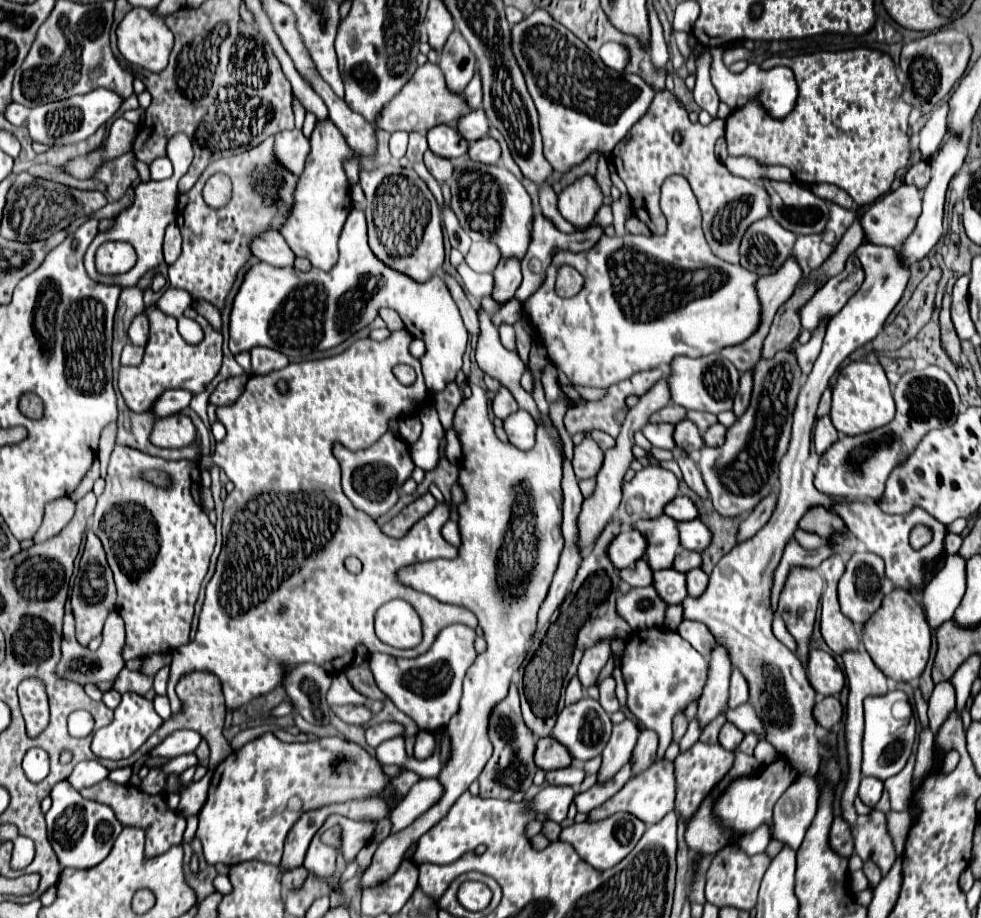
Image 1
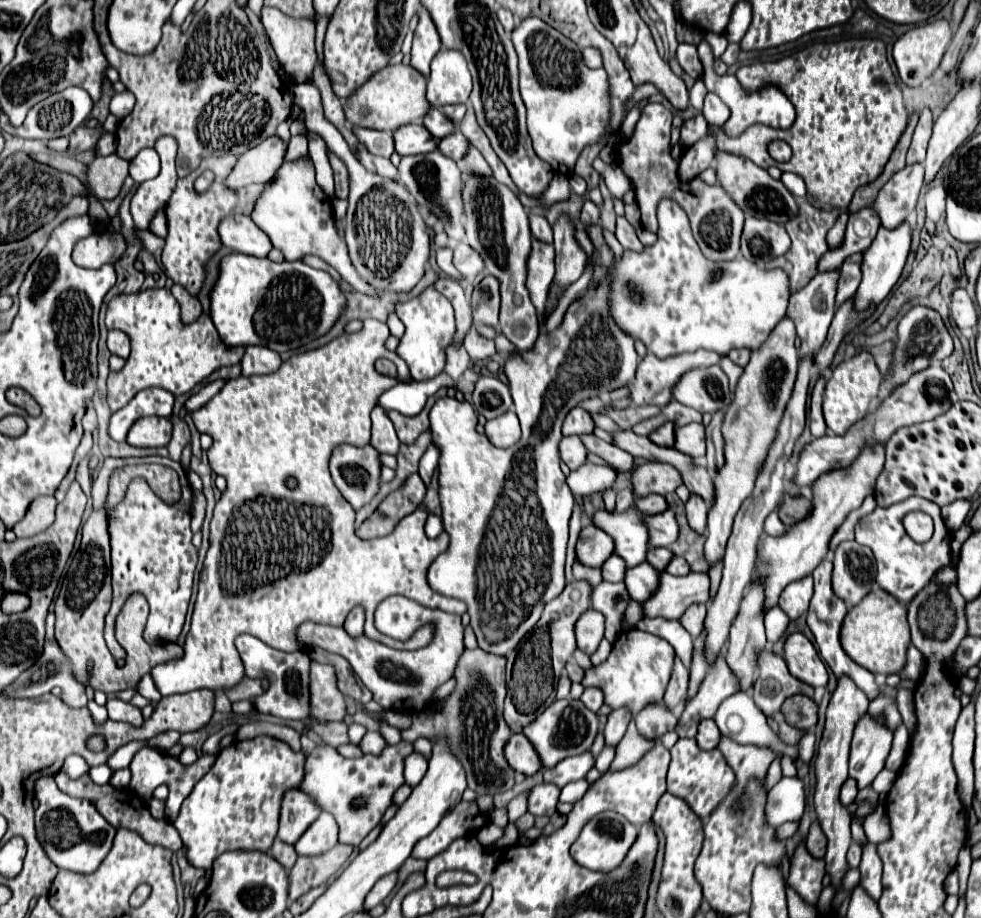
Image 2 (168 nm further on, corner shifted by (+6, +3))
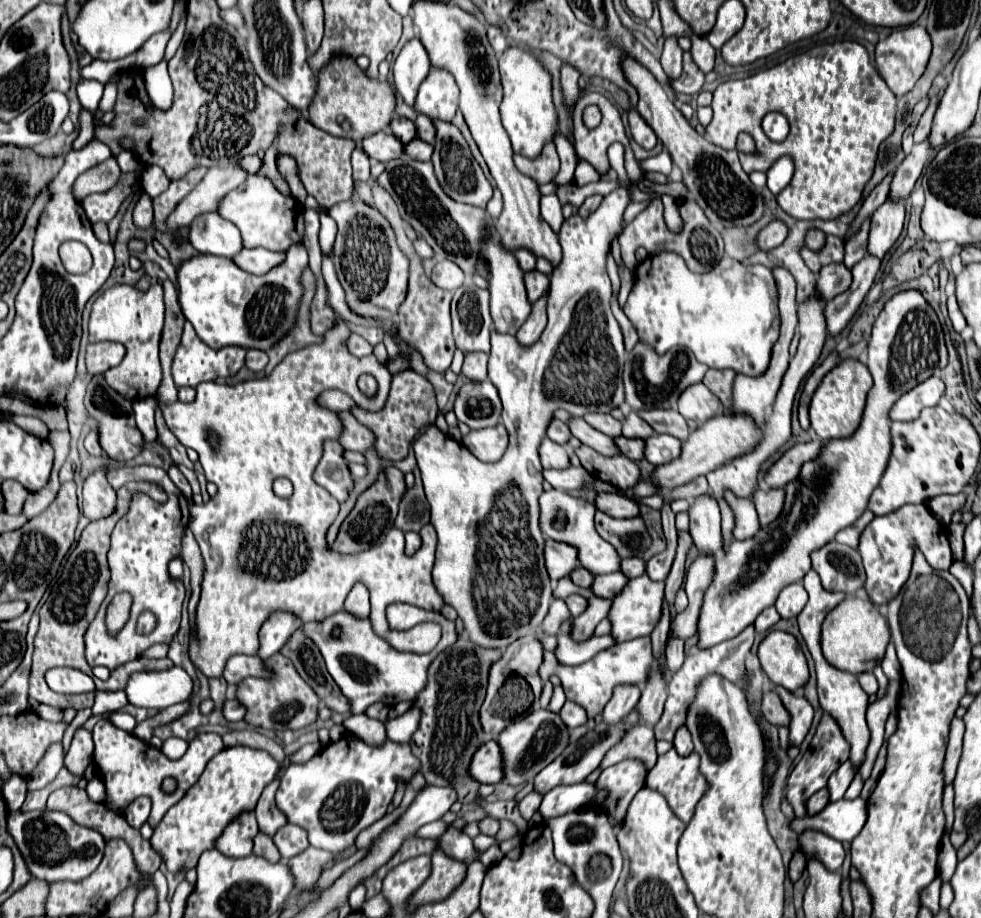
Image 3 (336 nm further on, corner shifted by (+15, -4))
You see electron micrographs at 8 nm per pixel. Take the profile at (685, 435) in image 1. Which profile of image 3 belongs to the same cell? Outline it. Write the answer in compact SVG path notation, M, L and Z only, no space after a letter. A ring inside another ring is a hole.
M617 436L617 438L613 438L613 442L615 442L617 450L619 450L623 456L627 456L627 458L631 458L631 460L635 460L635 462L643 460L643 452L641 452L643 442L641 442L641 440L631 440L631 438L625 438L625 436Z

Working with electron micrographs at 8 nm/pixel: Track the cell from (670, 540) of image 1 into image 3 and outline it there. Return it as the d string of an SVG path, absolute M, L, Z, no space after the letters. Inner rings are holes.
M547 490L539 496L539 510L541 510L539 526L541 526L543 538L551 538L551 540L575 546L579 564L585 570L589 570L591 574L609 574L619 570L621 558L617 556L617 552L613 552L613 548L609 548L609 544L605 544L605 540L601 540L601 536L597 536L597 530L593 528L595 508L591 502L585 502L583 498L573 498L563 490Z

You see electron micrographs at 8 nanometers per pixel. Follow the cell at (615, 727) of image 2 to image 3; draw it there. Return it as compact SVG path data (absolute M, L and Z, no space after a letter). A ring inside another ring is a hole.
M619 684L619 686L615 686L611 700L607 702L607 706L603 710L603 720L607 724L621 722L621 718L627 716L637 706L639 696L641 696L641 688L637 684Z

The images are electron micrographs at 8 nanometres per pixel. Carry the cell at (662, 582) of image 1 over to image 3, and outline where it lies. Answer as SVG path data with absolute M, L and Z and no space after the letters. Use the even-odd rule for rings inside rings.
M613 572L613 574L601 574L593 578L591 590L595 596L603 596L603 598L613 598L617 596L617 592L621 592L621 588L627 584L625 576L621 576L621 572Z

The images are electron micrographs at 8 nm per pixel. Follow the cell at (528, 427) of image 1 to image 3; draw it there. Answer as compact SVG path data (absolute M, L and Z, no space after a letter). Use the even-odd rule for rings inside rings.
M497 424L487 430L471 430L467 436L461 438L461 442L481 462L497 462L505 454L507 432L503 424Z

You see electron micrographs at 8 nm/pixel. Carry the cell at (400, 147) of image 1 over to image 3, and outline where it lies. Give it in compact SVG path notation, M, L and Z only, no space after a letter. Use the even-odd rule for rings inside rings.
M355 148L351 162L353 162L353 188L355 188L357 182L367 182L371 178L369 176L369 158L365 158L365 152L361 152L361 148Z

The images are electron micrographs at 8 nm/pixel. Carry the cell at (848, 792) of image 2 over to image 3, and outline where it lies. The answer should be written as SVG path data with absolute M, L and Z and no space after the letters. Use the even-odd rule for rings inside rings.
M825 788L821 792L815 792L807 802L805 802L805 808L807 808L807 816L815 816L817 812L821 812L821 808L825 808L829 804L829 792L825 792Z

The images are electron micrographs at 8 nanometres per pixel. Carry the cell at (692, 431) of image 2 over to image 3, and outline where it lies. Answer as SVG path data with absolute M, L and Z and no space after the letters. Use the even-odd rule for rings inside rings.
M651 436L649 440L645 440L645 460L653 466L661 466L667 464L671 460L675 460L681 454L681 442L673 436Z

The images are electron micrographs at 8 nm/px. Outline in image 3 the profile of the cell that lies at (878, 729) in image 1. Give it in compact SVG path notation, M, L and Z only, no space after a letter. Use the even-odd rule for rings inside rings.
M845 762L837 772L831 774L829 782L827 782L827 790L829 790L829 802L835 802L835 800L841 800L843 794L845 794L845 788L849 786L849 780L853 780L855 772L853 772L853 766L849 762Z

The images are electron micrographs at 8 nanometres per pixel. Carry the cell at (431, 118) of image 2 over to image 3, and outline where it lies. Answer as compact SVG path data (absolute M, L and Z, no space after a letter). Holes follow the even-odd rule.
M395 116L395 118L391 120L389 128L391 128L391 132L393 132L403 144L409 142L411 138L415 138L415 124L413 124L411 120L407 120L407 118Z

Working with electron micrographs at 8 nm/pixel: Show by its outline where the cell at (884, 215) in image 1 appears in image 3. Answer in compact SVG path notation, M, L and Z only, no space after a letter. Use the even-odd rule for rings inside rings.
M923 140L921 144L915 144L913 150L909 152L909 156L901 162L901 166L897 166L895 178L891 184L891 196L893 198L907 200L917 178L921 176L921 170L925 166L929 152L931 152L931 144L929 144L929 140Z

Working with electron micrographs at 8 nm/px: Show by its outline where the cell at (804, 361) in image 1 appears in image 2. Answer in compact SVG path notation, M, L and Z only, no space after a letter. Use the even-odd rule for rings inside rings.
M830 271L830 273L818 273L804 289L800 289L798 293L794 293L790 297L790 305L788 305L788 313L786 317L794 321L798 337L800 337L800 357L812 357L824 343L828 327L832 323L834 317L834 295L836 295L836 281L838 281L838 271Z

